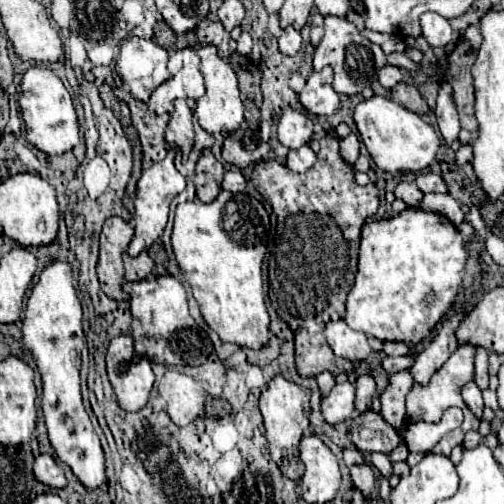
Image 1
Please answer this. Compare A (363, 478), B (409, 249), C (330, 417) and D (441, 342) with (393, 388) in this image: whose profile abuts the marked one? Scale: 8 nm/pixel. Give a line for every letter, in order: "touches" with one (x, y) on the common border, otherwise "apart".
A: apart
B: apart
C: apart
D: touches (411, 376)

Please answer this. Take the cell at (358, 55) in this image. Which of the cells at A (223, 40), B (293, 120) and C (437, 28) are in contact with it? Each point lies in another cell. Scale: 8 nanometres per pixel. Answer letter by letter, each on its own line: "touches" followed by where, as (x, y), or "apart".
A: apart
B: apart
C: apart

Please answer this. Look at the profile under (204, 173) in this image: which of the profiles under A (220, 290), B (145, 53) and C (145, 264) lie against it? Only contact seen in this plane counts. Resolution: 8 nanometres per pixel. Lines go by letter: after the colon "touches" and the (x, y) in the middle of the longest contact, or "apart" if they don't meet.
A: touches (211, 201)
B: apart
C: apart

